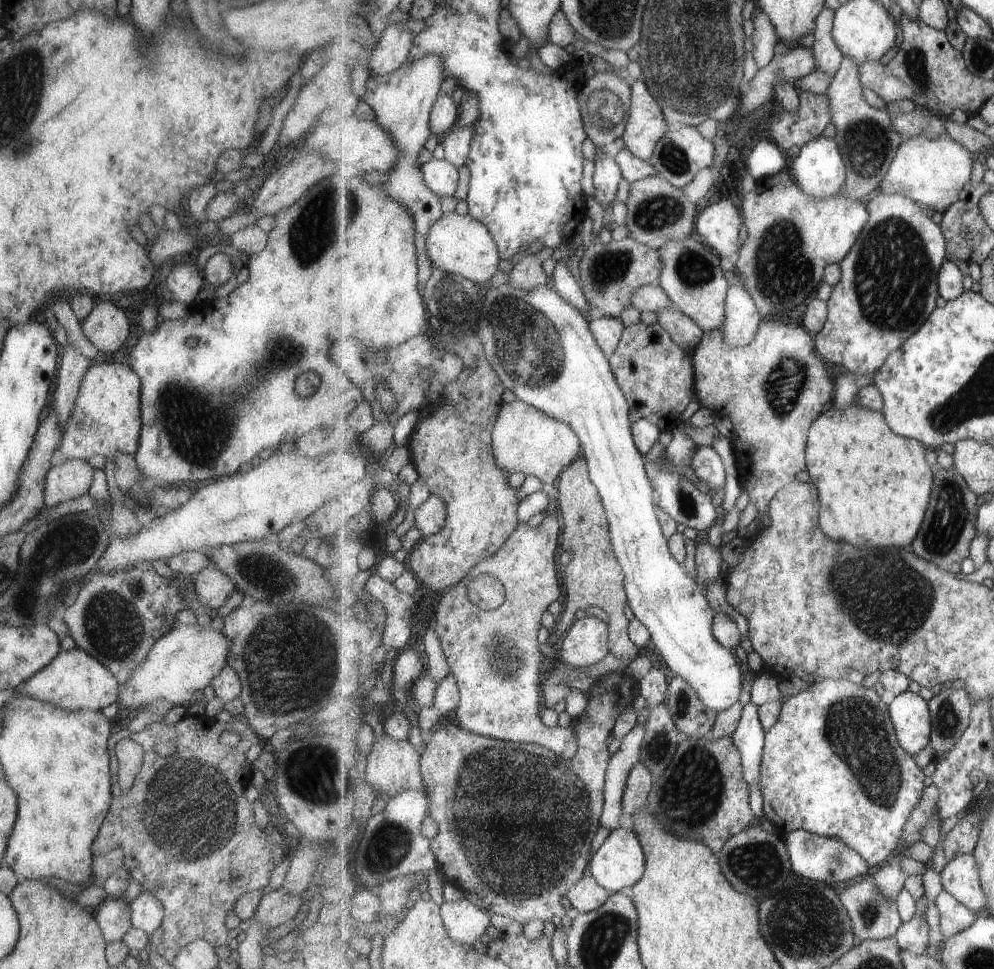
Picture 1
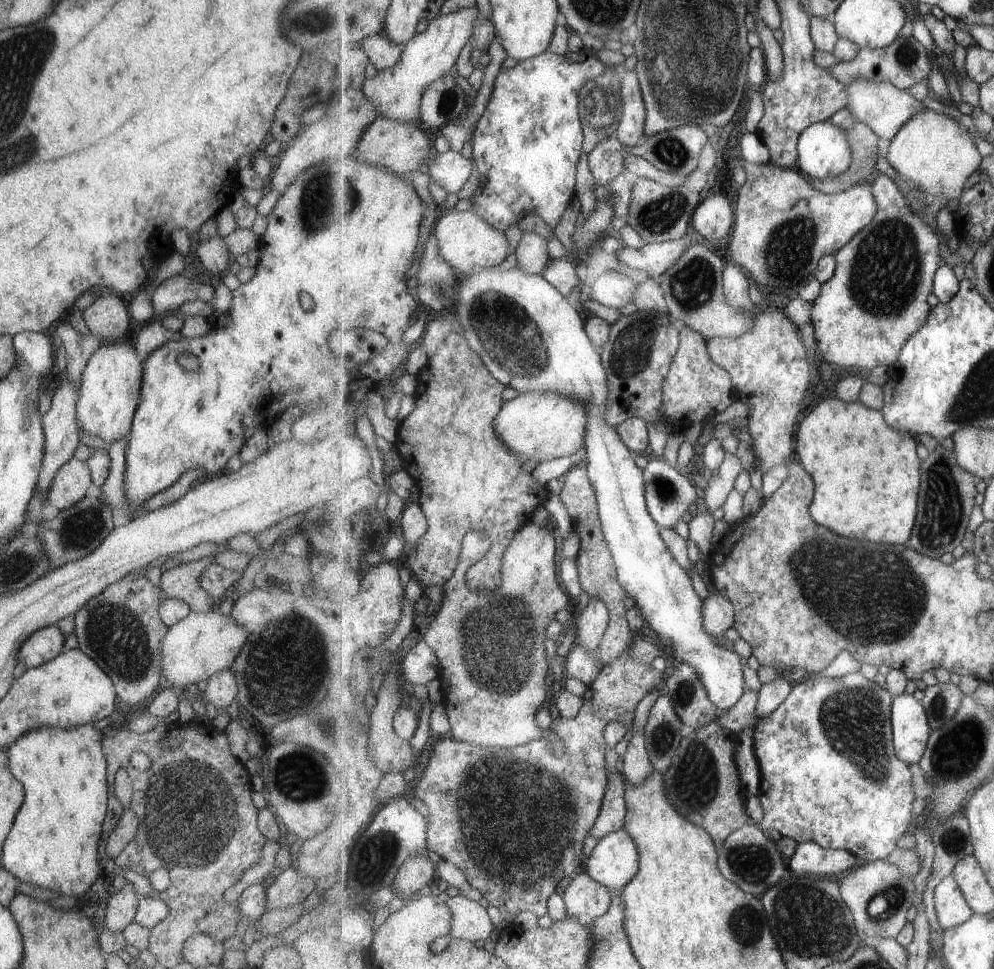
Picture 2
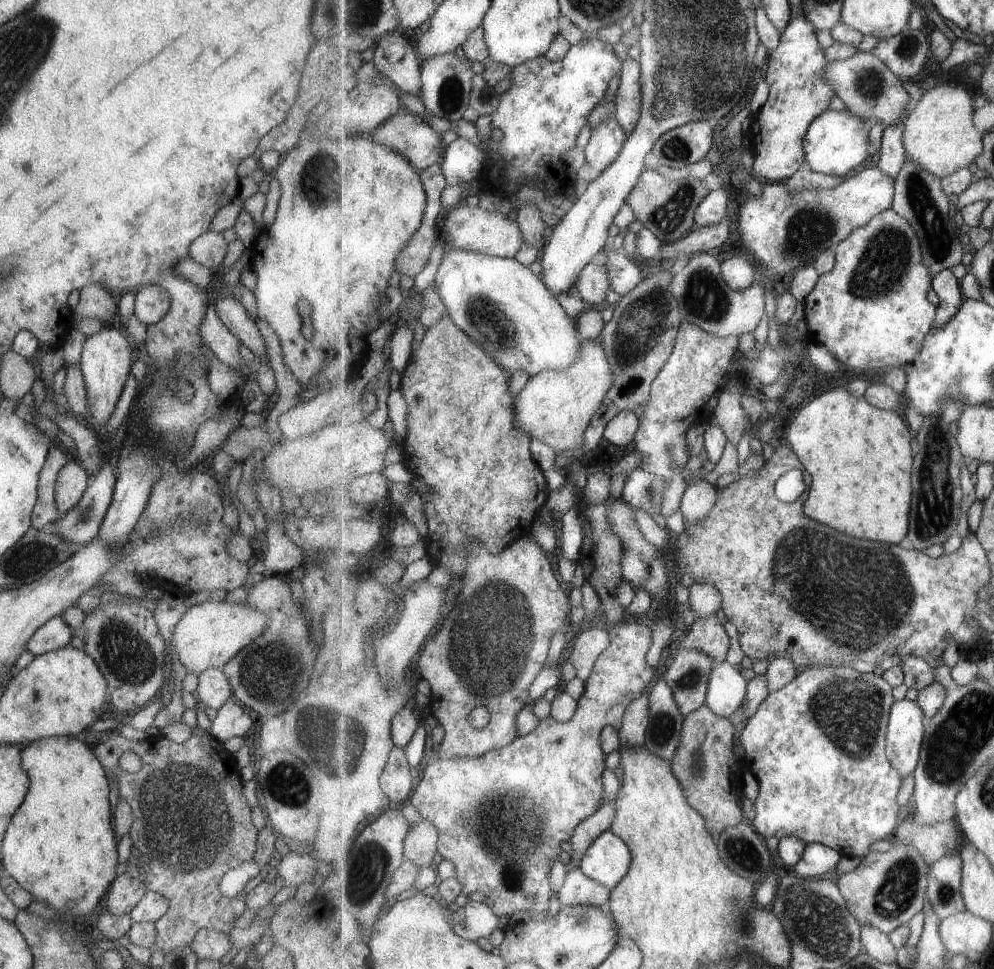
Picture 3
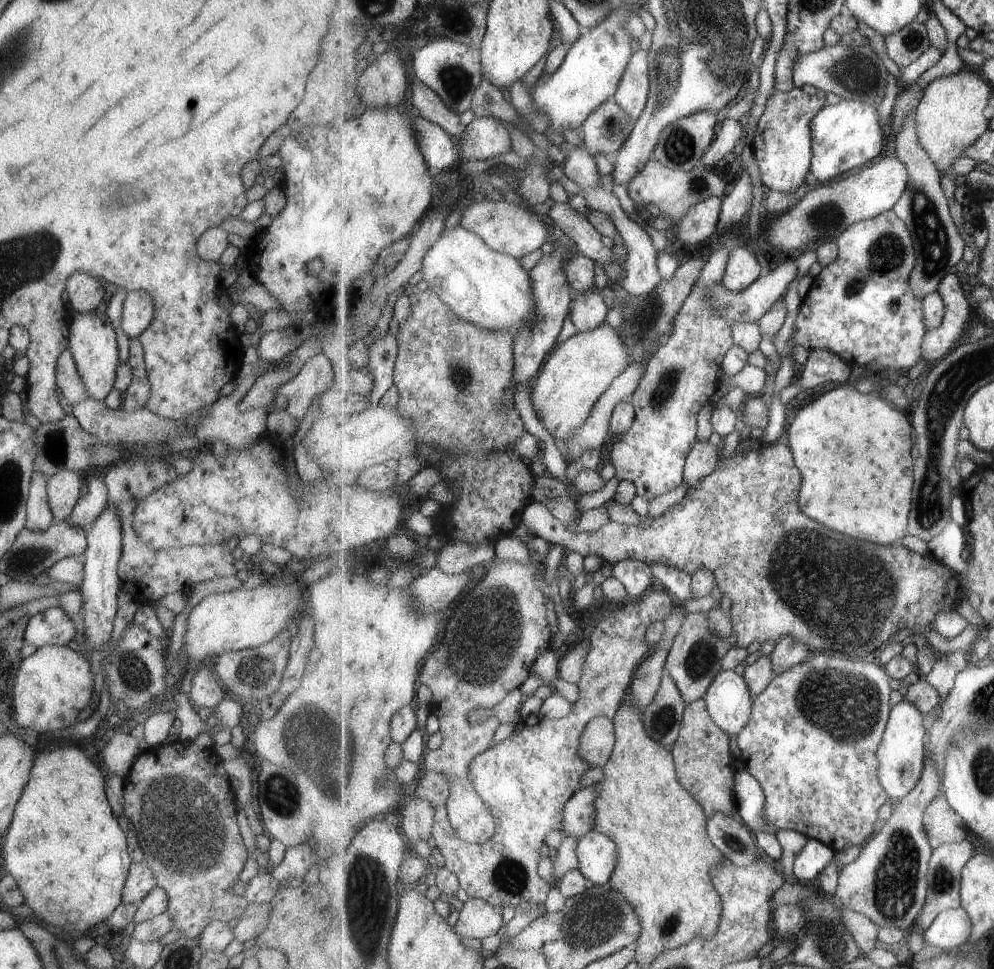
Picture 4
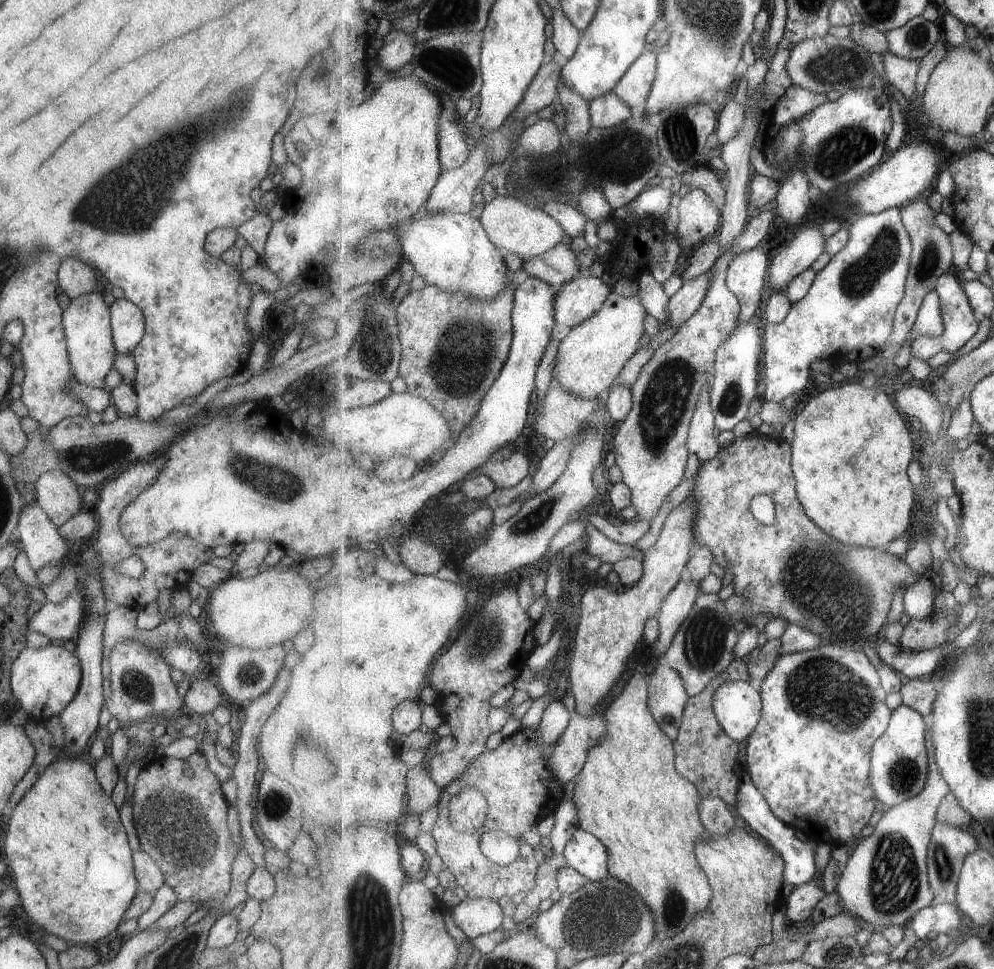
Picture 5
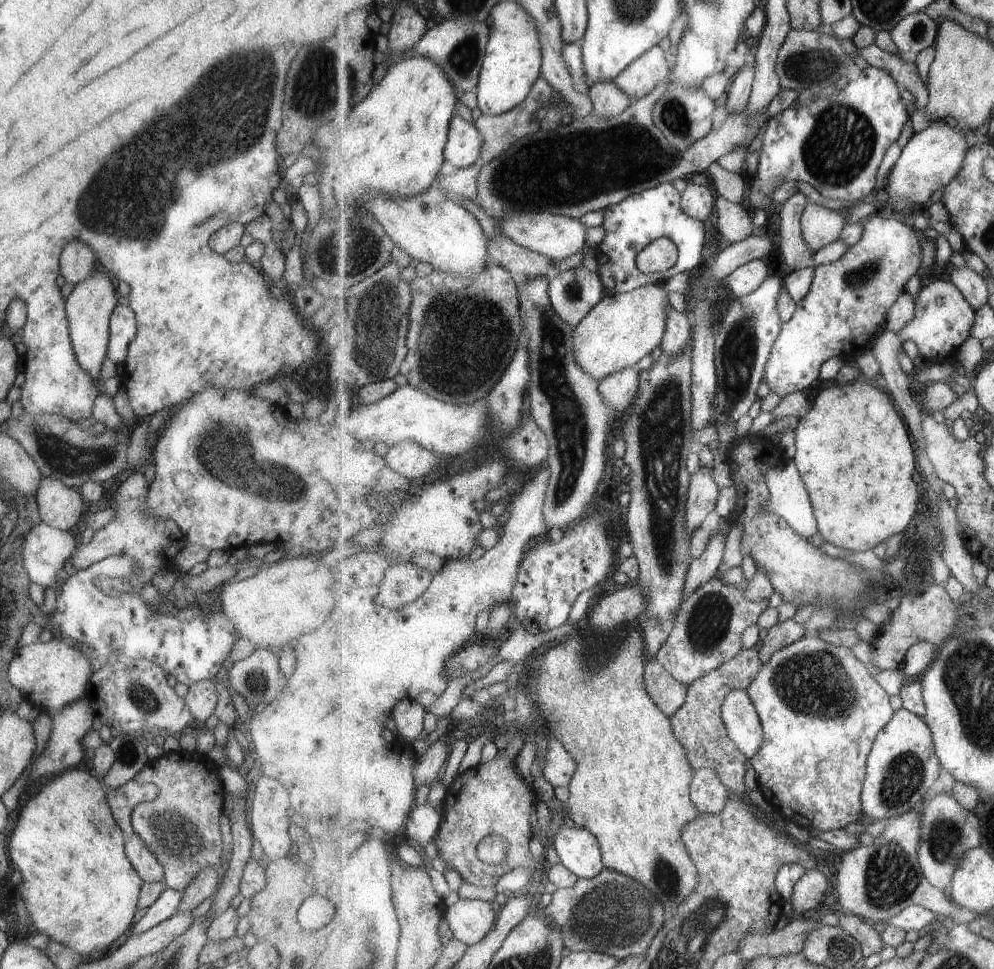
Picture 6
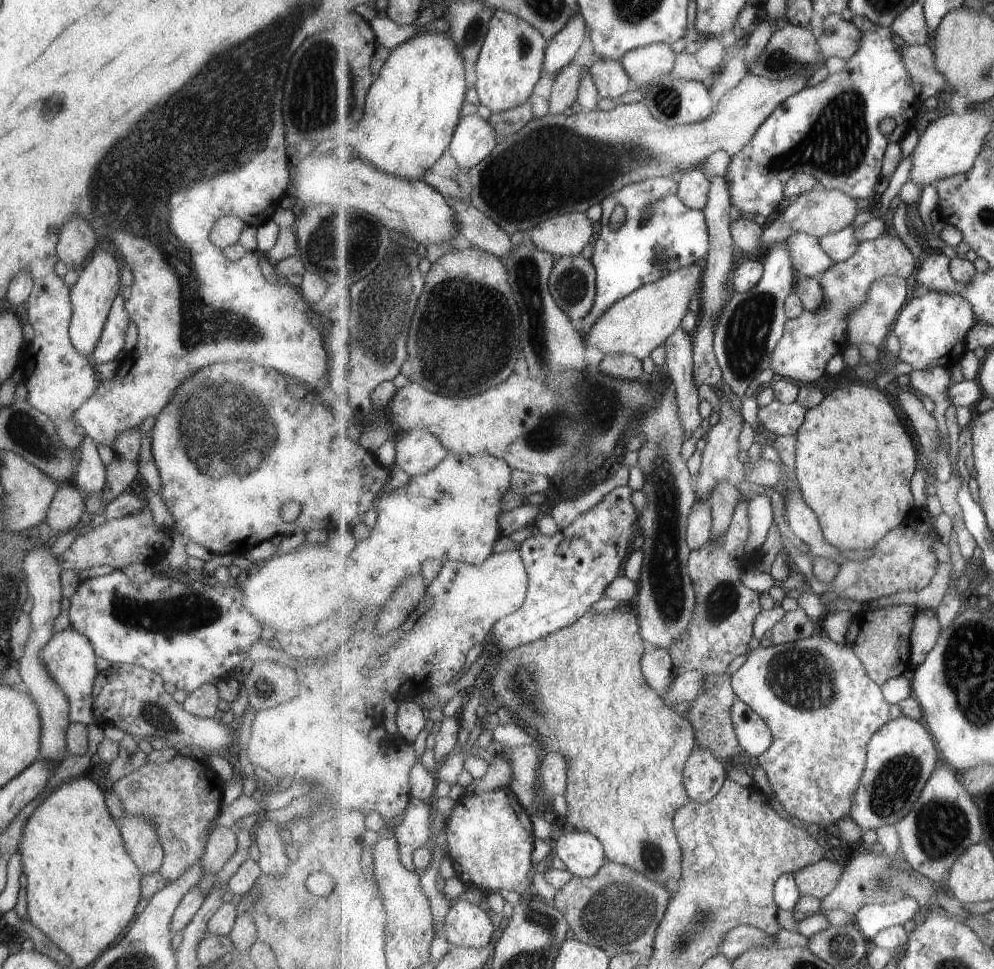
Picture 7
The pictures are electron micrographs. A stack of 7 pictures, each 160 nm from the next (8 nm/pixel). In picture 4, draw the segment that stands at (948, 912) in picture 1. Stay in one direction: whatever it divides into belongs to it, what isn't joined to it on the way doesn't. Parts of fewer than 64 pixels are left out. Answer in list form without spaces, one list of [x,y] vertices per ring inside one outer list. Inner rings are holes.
[[[969,840],[960,843],[947,843],[933,849],[932,859],[928,868],[928,902],[917,917],[915,930],[924,933],[932,926],[937,916],[943,911],[958,909],[962,906],[962,872],[964,866],[973,858],[975,850]]]

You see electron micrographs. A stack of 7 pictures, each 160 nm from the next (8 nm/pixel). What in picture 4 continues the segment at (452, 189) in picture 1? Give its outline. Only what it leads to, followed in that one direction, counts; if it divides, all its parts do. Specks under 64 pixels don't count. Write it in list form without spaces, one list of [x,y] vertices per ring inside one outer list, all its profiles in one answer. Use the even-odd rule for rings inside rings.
[[[492,117],[475,118],[466,126],[465,140],[457,140],[460,156],[465,160],[489,160],[511,150],[509,130]]]

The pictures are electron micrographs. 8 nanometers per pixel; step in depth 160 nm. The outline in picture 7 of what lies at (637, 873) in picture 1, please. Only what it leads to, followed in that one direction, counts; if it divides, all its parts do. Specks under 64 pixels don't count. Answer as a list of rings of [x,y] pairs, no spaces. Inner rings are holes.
[[[575,830],[559,836],[553,845],[553,854],[566,865],[567,872],[572,876],[595,876],[609,861],[604,844],[589,831]]]

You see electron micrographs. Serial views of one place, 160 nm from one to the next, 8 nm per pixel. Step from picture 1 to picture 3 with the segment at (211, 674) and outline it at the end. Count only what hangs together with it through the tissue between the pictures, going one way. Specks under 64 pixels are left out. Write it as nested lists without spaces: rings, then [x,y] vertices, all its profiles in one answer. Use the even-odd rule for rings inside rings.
[[[190,600],[188,609],[177,621],[171,633],[168,648],[173,648],[177,660],[187,673],[202,673],[211,667],[221,668],[237,652],[259,636],[266,625],[267,616],[243,603],[227,604],[225,601],[197,602]]]

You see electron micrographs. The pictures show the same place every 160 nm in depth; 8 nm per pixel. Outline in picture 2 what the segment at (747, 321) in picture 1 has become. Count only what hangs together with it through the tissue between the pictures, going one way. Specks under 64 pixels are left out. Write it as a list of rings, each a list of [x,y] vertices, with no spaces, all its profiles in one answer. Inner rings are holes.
[[[729,264],[724,271],[724,290],[727,302],[735,308],[749,310],[753,300],[749,296],[749,274],[738,264]]]

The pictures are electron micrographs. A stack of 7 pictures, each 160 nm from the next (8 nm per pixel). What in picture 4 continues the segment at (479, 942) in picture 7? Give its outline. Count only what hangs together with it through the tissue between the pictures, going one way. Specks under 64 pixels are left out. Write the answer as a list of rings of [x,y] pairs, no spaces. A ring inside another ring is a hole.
[[[469,898],[455,912],[452,925],[462,938],[485,938],[497,934],[505,922],[501,909],[483,899]]]

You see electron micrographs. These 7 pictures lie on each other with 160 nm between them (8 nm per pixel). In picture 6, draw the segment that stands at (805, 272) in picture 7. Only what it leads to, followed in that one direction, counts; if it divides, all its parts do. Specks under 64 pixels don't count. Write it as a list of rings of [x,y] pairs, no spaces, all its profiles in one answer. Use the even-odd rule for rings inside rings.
[[[797,191],[780,208],[780,252],[784,256],[784,262],[793,269],[817,267],[814,261],[815,253],[807,246],[802,231],[802,216],[809,203],[808,196]]]

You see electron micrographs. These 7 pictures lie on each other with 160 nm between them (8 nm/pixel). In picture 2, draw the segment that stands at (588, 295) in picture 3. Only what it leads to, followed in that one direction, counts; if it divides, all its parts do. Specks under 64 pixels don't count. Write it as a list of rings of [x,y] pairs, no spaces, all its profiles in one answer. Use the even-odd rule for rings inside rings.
[[[607,270],[590,286],[589,299],[607,307],[621,308],[631,303],[637,282],[625,274]]]

